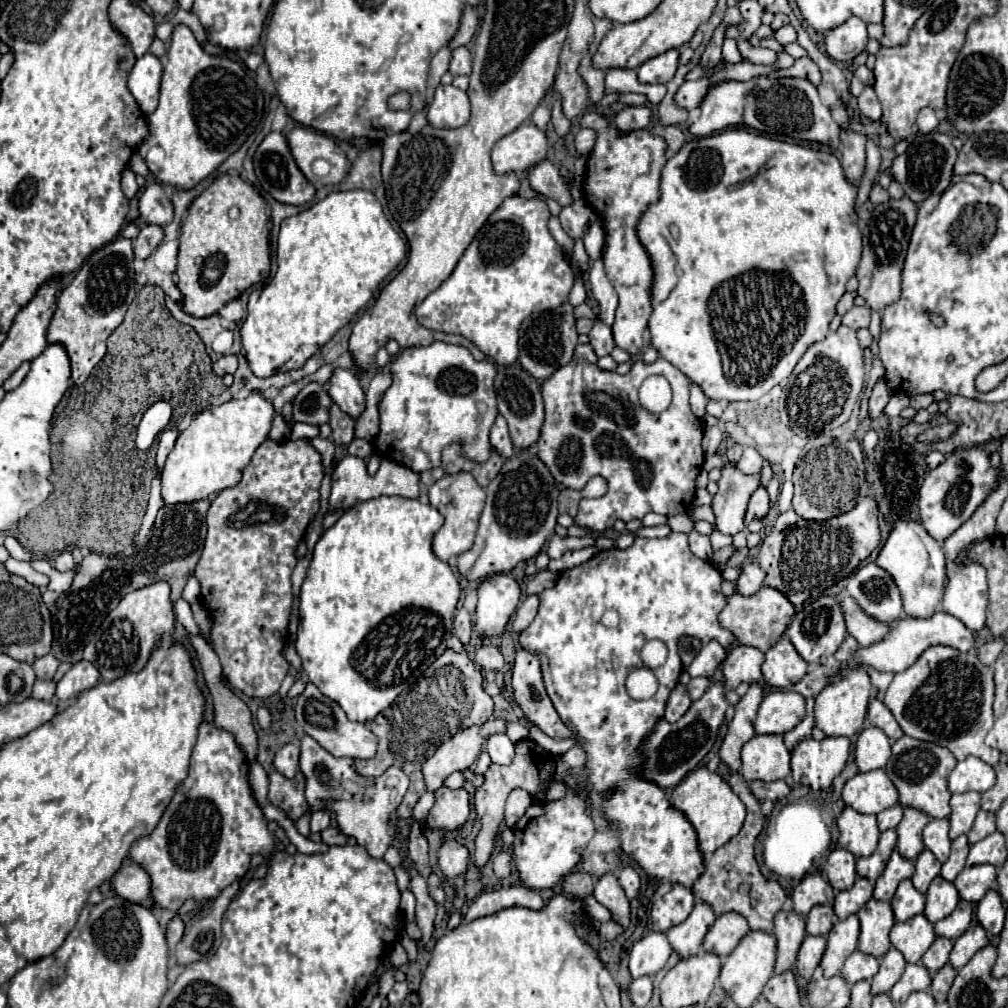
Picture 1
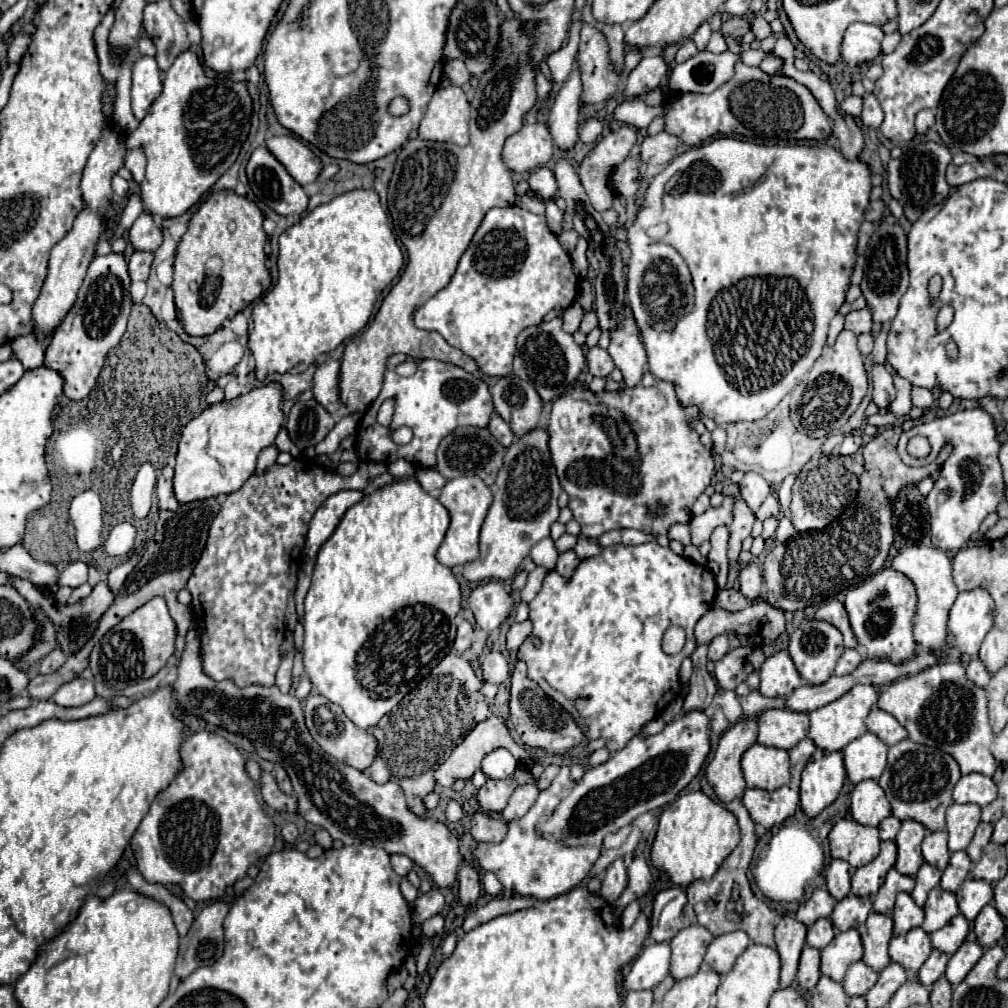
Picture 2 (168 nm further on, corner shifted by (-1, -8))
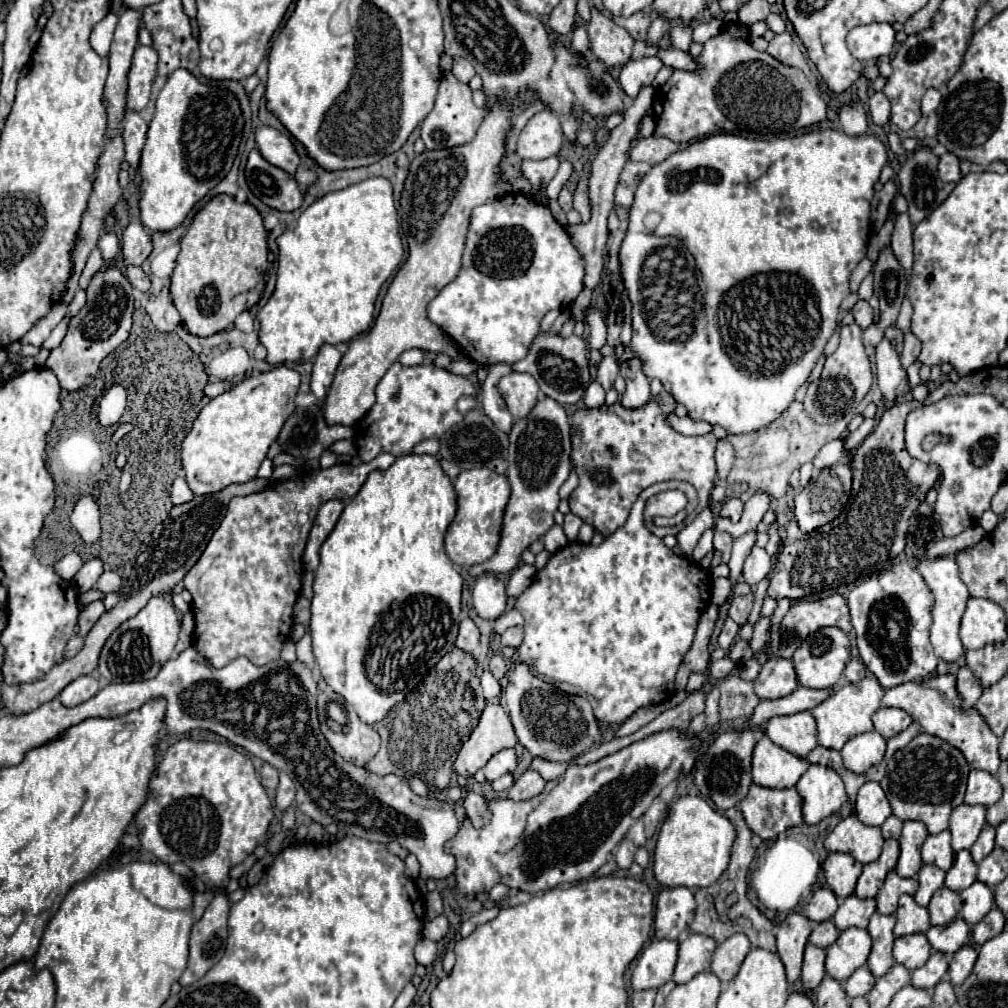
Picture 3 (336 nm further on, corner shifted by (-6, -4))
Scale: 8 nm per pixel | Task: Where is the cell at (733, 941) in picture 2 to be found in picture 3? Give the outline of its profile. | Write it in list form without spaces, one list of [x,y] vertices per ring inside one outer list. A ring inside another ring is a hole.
[[[736,933],[728,937],[726,941],[716,945],[716,951],[712,955],[712,973],[722,981],[728,983],[732,977],[736,977],[746,953],[750,951],[750,941],[744,933]]]

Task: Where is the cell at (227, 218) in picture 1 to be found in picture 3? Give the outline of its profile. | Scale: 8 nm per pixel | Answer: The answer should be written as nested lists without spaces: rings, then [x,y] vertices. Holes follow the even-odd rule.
[[[228,195],[210,199],[194,215],[188,233],[180,241],[180,253],[170,285],[174,307],[188,333],[210,337],[228,329],[242,311],[258,303],[260,295],[256,293],[264,291],[266,267],[268,245],[260,213],[250,203],[236,203]]]

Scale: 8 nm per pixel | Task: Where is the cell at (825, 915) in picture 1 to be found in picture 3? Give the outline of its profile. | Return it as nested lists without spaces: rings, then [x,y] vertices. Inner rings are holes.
[[[824,921],[824,923],[818,923],[818,925],[812,929],[808,941],[810,941],[812,945],[820,947],[820,949],[826,949],[828,945],[832,945],[832,943],[838,939],[838,935],[840,935],[840,931],[834,927],[834,923],[832,923],[832,921]]]

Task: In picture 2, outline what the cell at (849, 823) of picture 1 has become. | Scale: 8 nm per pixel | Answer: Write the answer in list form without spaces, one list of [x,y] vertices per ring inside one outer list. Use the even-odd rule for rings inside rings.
[[[841,819],[829,833],[831,857],[843,859],[853,867],[871,863],[879,855],[879,831],[877,827],[861,825],[853,819]]]

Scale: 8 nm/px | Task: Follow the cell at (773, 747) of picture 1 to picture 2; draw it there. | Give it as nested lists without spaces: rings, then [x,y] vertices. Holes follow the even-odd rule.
[[[755,743],[743,753],[741,769],[747,787],[757,789],[779,789],[789,783],[789,755],[777,747],[765,747]]]

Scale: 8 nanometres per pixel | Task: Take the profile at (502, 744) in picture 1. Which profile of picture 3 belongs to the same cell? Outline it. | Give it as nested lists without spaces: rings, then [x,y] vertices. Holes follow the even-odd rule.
[[[504,749],[500,753],[496,753],[484,767],[484,773],[486,773],[486,779],[488,781],[494,781],[506,773],[512,773],[516,769],[516,753],[514,749]]]

